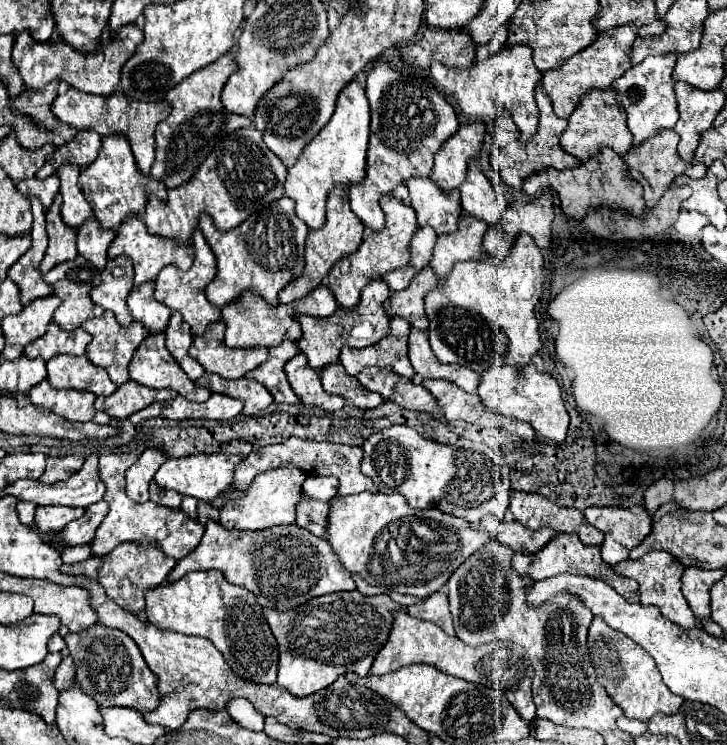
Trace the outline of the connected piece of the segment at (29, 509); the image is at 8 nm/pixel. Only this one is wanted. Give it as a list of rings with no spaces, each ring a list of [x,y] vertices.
[[[19,502],[19,504],[17,504],[17,514],[19,514],[19,520],[21,520],[25,526],[29,526],[29,528],[33,528],[35,508],[37,508],[37,506],[33,506],[31,502]]]

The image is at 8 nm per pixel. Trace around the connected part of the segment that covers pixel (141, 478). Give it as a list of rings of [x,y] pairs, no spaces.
[[[161,446],[147,448],[137,464],[133,464],[127,470],[127,496],[135,502],[147,502],[149,500],[149,484],[153,480],[153,474],[159,470],[159,466],[167,460],[165,450]]]

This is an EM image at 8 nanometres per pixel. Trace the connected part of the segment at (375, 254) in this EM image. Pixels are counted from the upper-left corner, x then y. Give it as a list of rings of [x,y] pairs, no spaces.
[[[385,194],[385,198],[381,198],[381,210],[385,212],[385,228],[379,232],[369,232],[369,236],[363,238],[361,246],[353,254],[341,258],[341,262],[337,262],[327,276],[327,286],[343,308],[353,308],[359,304],[361,290],[369,280],[381,278],[385,272],[409,264],[409,242],[417,230],[417,218],[413,214],[413,208],[397,200],[395,196]]]

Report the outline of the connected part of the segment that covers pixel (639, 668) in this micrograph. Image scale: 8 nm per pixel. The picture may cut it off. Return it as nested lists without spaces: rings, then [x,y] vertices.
[[[593,618],[589,628],[589,648],[591,662],[599,674],[599,684],[605,686],[609,696],[623,708],[627,718],[649,722],[655,714],[675,714],[685,704],[683,698],[677,698],[661,680],[661,674],[655,666],[655,660],[637,646],[631,638],[619,630],[609,628],[603,618]]]

